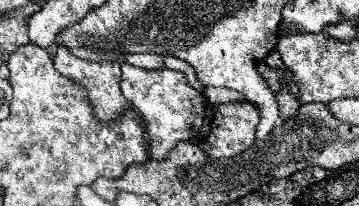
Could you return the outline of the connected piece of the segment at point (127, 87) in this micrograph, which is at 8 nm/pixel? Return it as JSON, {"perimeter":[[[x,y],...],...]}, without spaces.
{"perimeter":[[[121,63],[121,93],[123,97],[141,113],[147,125],[147,133],[151,137],[149,153],[151,159],[163,161],[167,153],[179,143],[179,141],[193,141],[203,125],[207,99],[197,93],[193,87],[187,85],[185,75],[179,71],[159,69],[159,71],[147,71],[129,63]]]}

